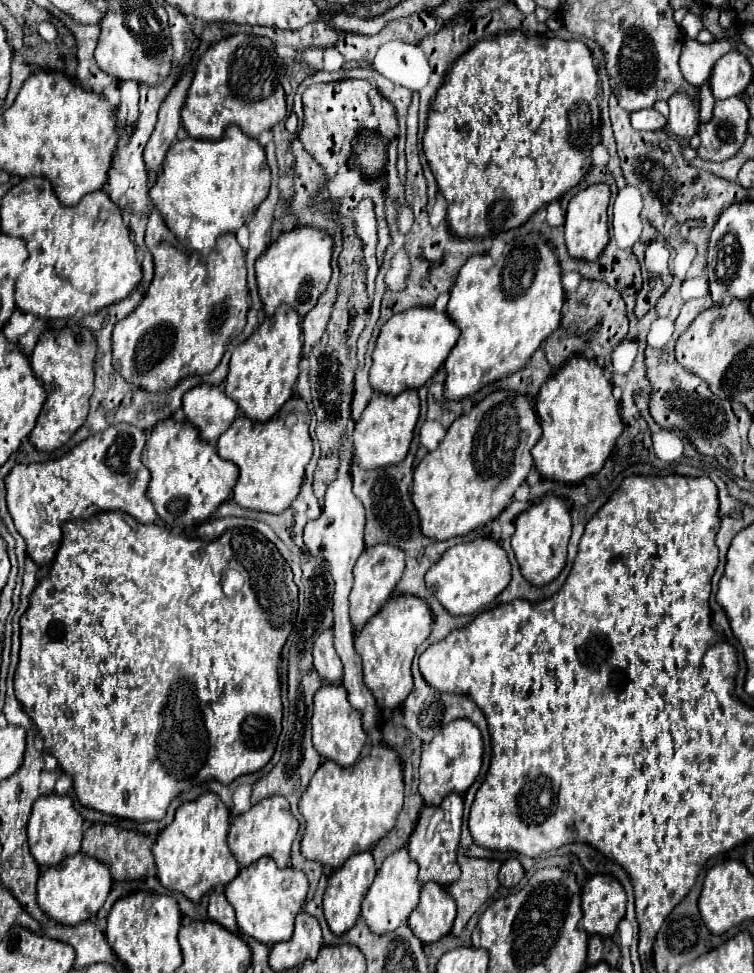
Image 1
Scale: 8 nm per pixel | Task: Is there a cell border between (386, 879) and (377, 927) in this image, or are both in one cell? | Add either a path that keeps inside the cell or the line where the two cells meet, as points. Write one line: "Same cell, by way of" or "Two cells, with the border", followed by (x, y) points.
Same cell, by way of (380, 903)

